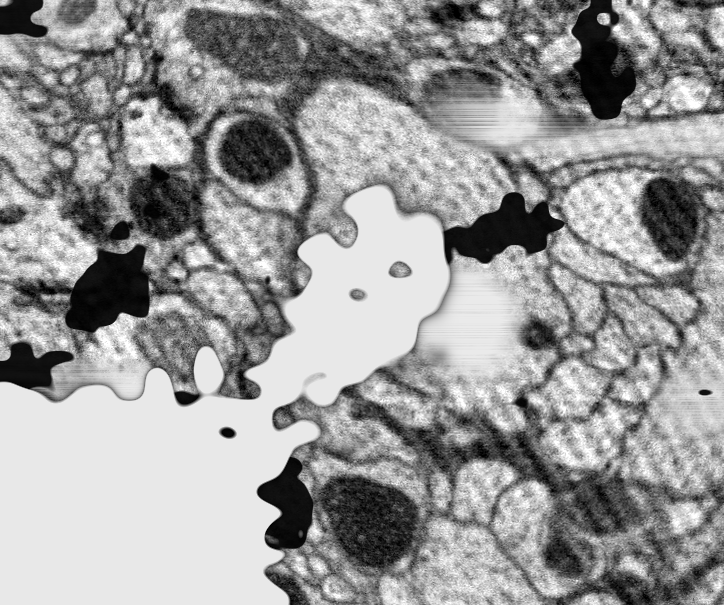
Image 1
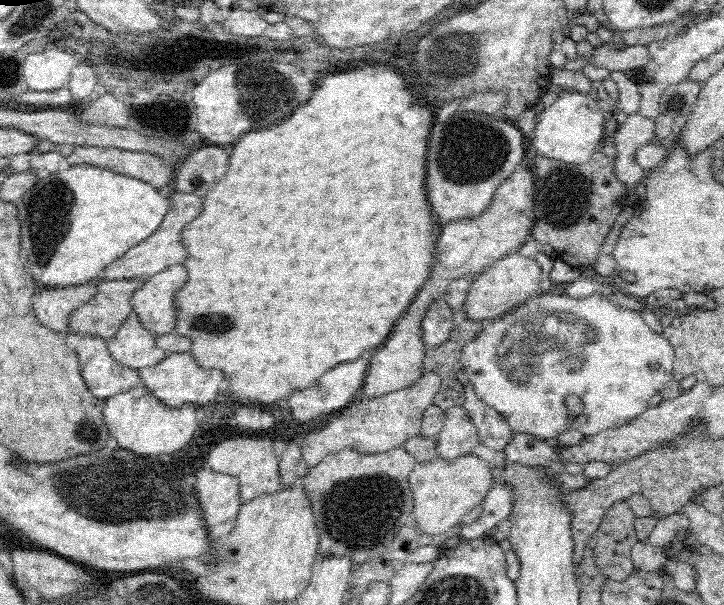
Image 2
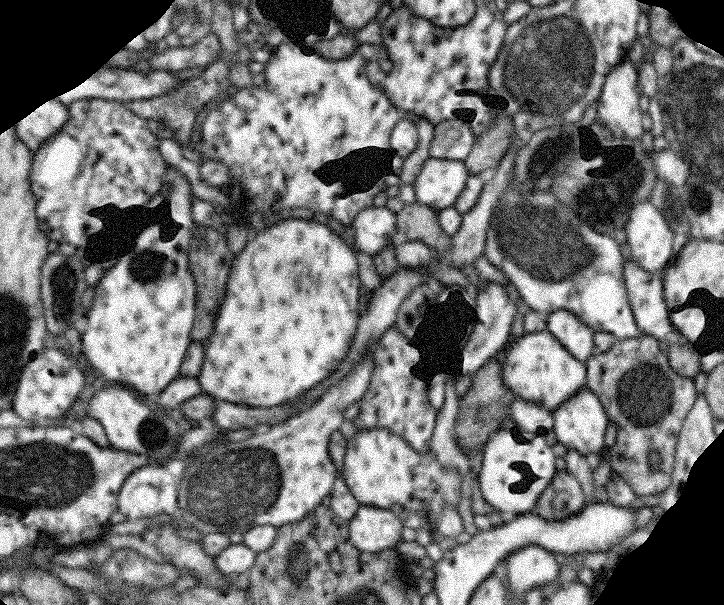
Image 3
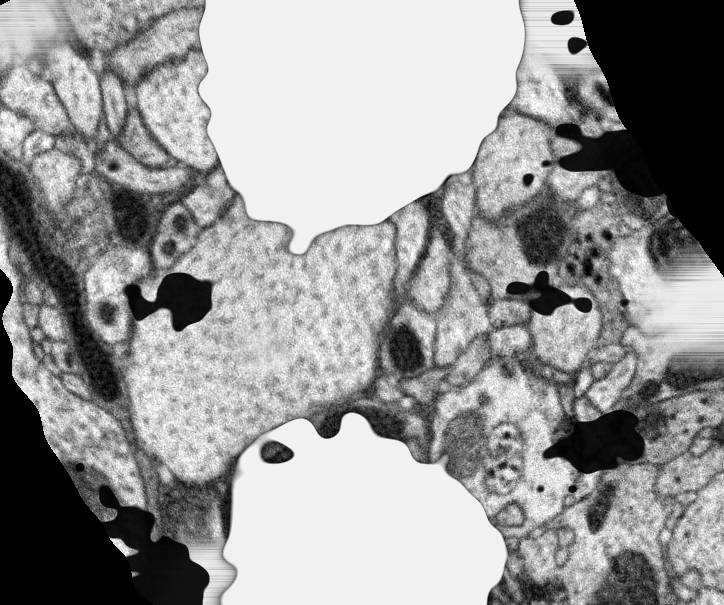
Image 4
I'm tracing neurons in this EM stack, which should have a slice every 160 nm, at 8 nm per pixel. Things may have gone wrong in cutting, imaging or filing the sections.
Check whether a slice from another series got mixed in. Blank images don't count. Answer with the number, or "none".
3

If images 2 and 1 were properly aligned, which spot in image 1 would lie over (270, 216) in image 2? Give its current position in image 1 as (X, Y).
(465, 215)

